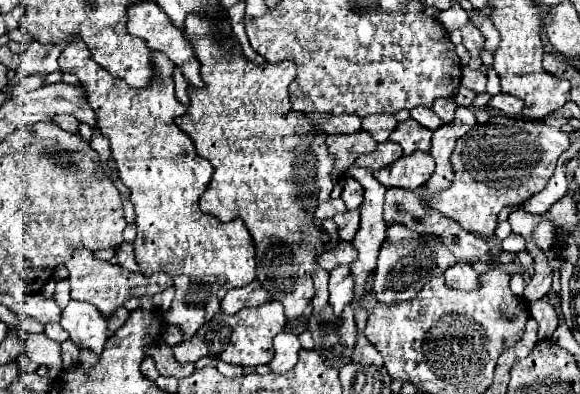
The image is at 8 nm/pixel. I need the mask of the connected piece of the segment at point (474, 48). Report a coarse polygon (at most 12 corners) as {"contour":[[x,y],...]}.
{"contour":[[473,24],[461,28],[469,68],[481,68],[485,38]]}

